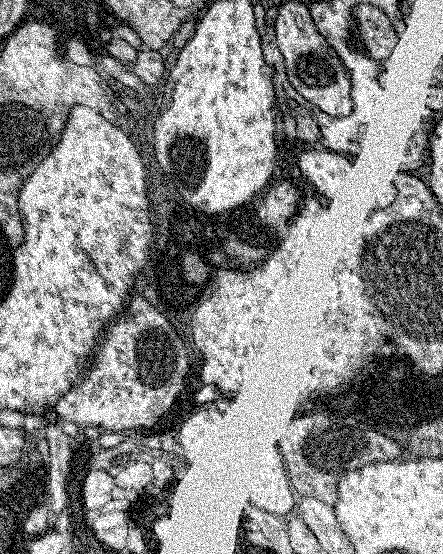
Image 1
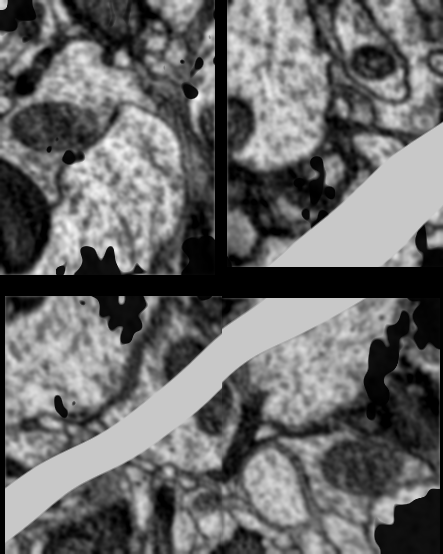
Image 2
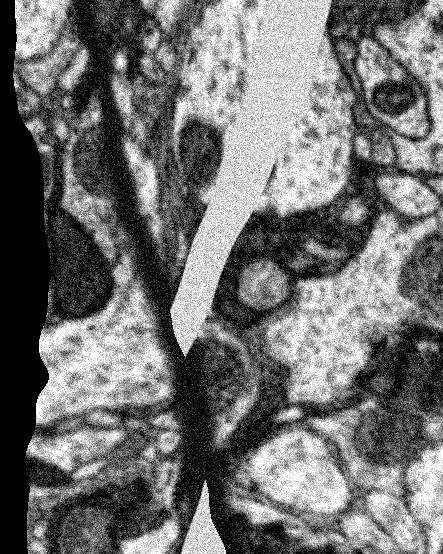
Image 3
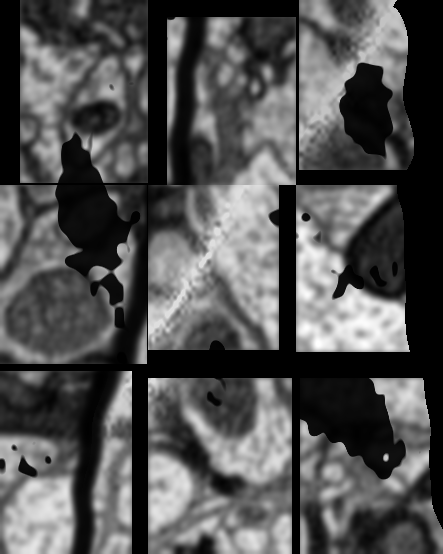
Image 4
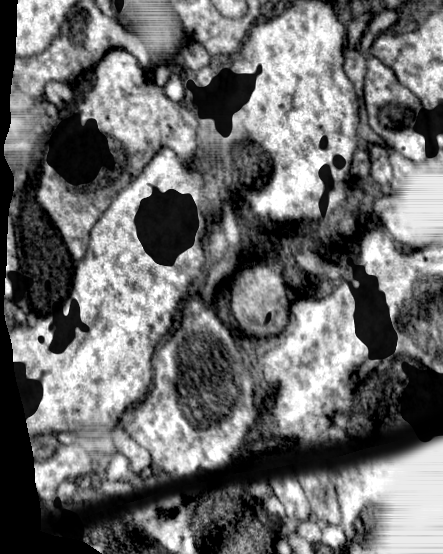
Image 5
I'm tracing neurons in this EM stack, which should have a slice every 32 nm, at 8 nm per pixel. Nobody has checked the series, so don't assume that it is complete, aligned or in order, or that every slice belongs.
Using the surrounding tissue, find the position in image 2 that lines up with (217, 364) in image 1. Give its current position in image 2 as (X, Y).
(274, 400)

